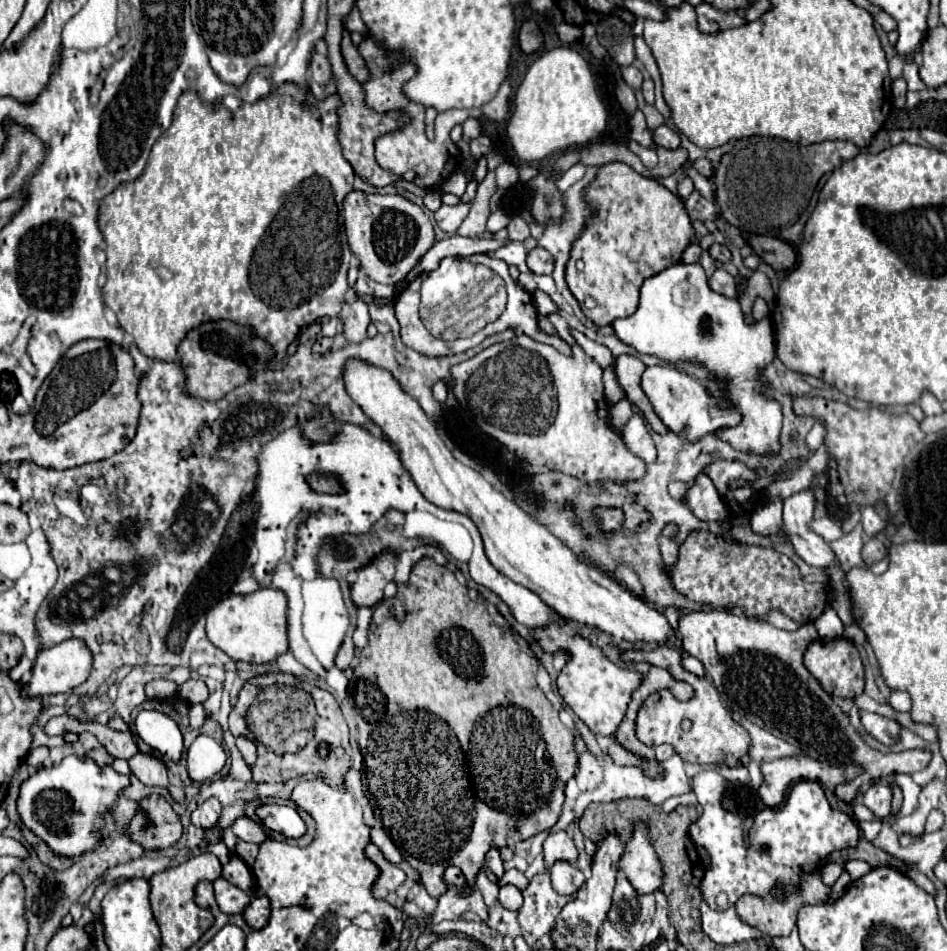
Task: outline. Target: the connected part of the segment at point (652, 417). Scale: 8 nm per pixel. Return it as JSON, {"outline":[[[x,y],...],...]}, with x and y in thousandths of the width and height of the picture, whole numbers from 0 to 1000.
{"outline":[[[655,373],[655,375],[653,375],[653,384],[648,382],[653,401],[655,401],[657,409],[661,411],[663,420],[665,420],[674,430],[678,430],[680,441],[684,443],[684,447],[688,449],[688,453],[701,457],[701,455],[705,455],[705,451],[703,451],[703,447],[697,443],[697,438],[691,434],[688,426],[684,424],[684,417],[680,415],[680,411],[678,411],[678,407],[676,407],[676,394],[680,392],[680,386],[682,386],[682,384],[680,384],[674,375],[667,375],[667,373]]]}

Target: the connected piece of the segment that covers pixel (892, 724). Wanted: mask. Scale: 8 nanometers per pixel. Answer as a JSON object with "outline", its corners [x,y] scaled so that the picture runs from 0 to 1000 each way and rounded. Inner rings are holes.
{"outline":[[[908,746],[908,758],[914,767],[914,771],[919,771],[923,777],[927,777],[933,783],[942,783],[950,771],[950,762],[942,756],[929,754],[925,750],[917,750]]]}

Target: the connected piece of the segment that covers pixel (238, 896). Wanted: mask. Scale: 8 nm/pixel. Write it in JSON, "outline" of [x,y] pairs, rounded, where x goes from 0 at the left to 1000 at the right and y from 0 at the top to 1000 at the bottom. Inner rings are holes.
{"outline":[[[230,922],[226,926],[226,937],[228,937],[228,947],[232,952],[232,956],[241,962],[249,962],[249,960],[256,960],[262,950],[264,950],[264,943],[262,939],[253,937],[249,931],[241,928],[237,922]]]}

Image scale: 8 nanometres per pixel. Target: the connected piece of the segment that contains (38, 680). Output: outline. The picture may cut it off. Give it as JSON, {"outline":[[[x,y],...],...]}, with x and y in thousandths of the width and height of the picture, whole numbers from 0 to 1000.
{"outline":[[[72,672],[63,678],[57,678],[53,682],[46,682],[40,687],[32,716],[27,720],[30,733],[42,733],[42,731],[59,731],[59,729],[74,729],[78,722],[89,718],[97,703],[97,687],[84,672]]]}

